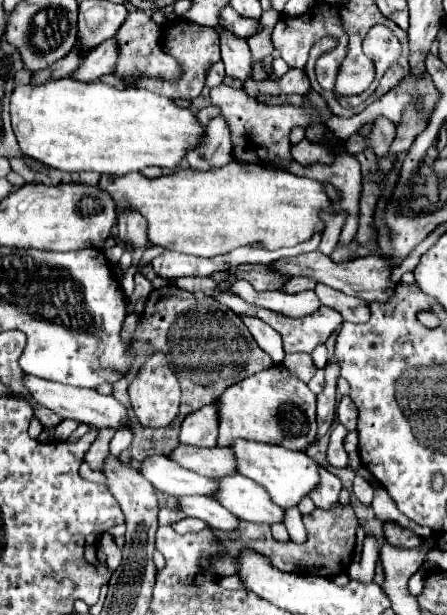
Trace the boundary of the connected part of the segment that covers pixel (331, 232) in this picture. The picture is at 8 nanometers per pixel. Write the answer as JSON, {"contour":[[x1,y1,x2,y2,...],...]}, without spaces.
{"contour":[[340,210,340,212,320,212,320,218,324,222,324,232,322,232,322,242,320,242,320,252,330,256,338,238,340,238,340,232,342,232,342,226,346,224,346,218,348,218,348,212]]}

